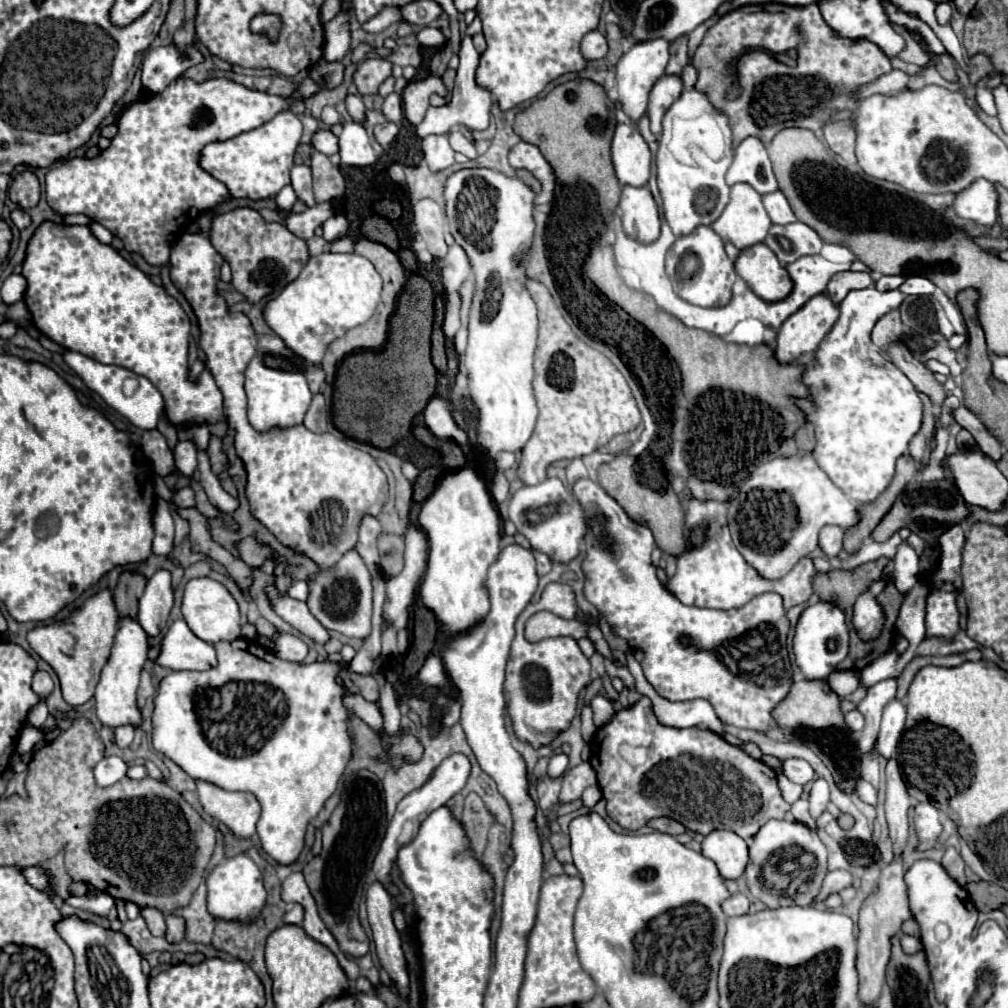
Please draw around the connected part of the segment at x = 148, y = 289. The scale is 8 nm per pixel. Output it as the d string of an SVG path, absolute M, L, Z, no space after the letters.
M45 220L27 244L21 274L27 280L25 304L33 316L33 324L41 334L67 350L85 354L101 364L123 366L151 380L153 386L163 394L165 414L175 426L223 420L223 396L211 374L201 374L197 382L187 380L187 346L191 324L185 310L137 266L131 266L113 246L101 244L91 234L89 226L57 226L55 222Z

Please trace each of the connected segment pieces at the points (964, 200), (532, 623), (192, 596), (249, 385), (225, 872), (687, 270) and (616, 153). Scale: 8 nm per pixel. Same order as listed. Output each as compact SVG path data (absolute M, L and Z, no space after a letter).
M977 180L971 188L955 196L955 212L961 218L975 220L977 224L991 226L997 218L997 192L987 180Z
M537 612L527 620L525 638L529 642L539 642L543 638L553 638L553 636L569 636L569 638L581 640L589 636L589 626L583 620L581 622L575 618L565 620L551 612Z
M193 578L185 584L185 596L183 596L183 606L181 606L183 618L197 634L201 640L217 644L221 640L237 640L241 636L241 624L239 624L239 606L235 598L229 594L229 590L213 580L213 578Z
M267 334L259 338L259 346L257 346L257 354L255 358L249 362L247 370L245 370L245 392L249 398L247 404L247 416L249 416L249 424L257 430L257 432L269 432L273 428L289 428L289 426L299 426L303 422L303 416L311 404L311 390L307 386L305 374L303 372L281 372L281 370L271 370L265 368L261 364L261 352L271 352L271 354L279 354L279 356L289 356L291 352L285 348L283 340Z
M237 854L231 858L225 858L207 878L207 912L217 920L225 918L227 922L253 922L257 914L265 908L267 892L263 888L261 870L247 854Z
M697 226L693 234L681 236L669 248L667 254L667 276L675 292L697 306L725 306L731 300L731 286L737 278L735 266L725 254L723 240L711 226Z
M619 122L615 128L611 158L621 184L645 186L651 174L651 152L645 138L629 122Z

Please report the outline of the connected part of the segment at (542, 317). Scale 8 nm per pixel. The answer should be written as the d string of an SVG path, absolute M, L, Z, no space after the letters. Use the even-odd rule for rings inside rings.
M527 282L529 294L539 308L539 342L535 350L535 398L539 406L537 426L519 462L519 478L533 486L547 478L545 470L555 460L587 456L605 446L613 436L631 432L639 426L641 414L623 374L605 358L573 334L549 290L541 282Z

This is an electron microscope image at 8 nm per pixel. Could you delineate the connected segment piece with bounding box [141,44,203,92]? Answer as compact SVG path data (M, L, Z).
M159 46L151 50L143 60L143 74L141 82L151 92L163 92L173 80L177 80L189 66L201 62L203 56L195 46L189 48L189 56L181 58L177 48L171 46Z

